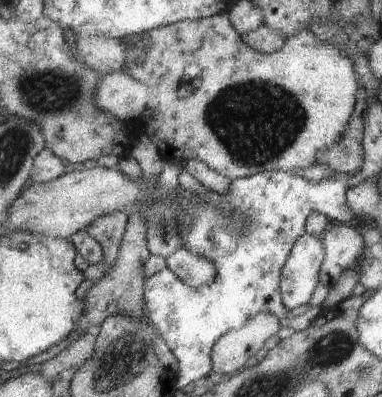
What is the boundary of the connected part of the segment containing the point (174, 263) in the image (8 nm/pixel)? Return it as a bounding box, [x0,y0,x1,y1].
[167,248,217,288]

